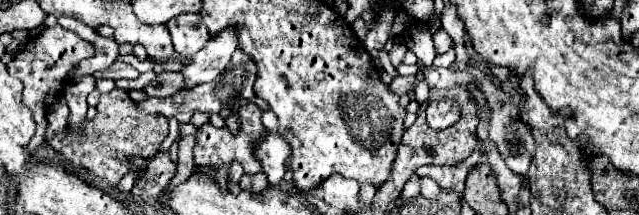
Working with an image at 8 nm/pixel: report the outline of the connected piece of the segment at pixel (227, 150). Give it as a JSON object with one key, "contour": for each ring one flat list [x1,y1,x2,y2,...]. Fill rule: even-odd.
{"contour":[[251,101,247,105,241,105,237,109,237,115,239,115,239,131,237,131,237,135,233,135,227,125,217,129,211,123,205,123,203,127,197,129,197,135,195,135,197,143,195,143,195,149,193,149,195,165,221,165,221,163,225,165,225,163,239,161,247,175,255,175,255,173,263,171,261,161,255,155,257,143,265,137,265,127,261,123,261,109]]}

